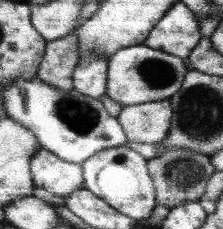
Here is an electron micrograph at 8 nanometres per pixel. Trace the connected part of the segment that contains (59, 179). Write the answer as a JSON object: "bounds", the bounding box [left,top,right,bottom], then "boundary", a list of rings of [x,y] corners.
{"bounds":[30,147,84,198],"boundary":[[[42,147],[32,156],[30,169],[36,187],[62,198],[69,197],[72,191],[79,191],[84,186],[81,164],[62,160],[56,153]]]}

